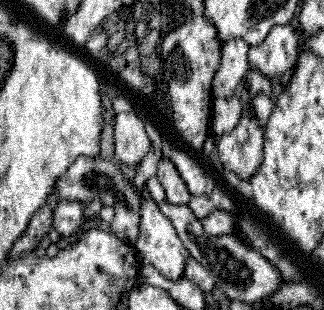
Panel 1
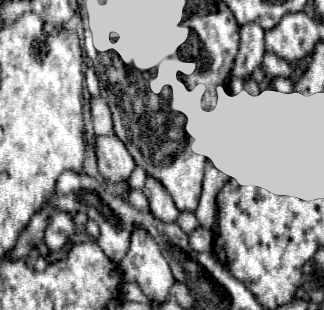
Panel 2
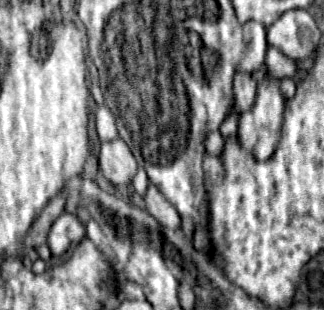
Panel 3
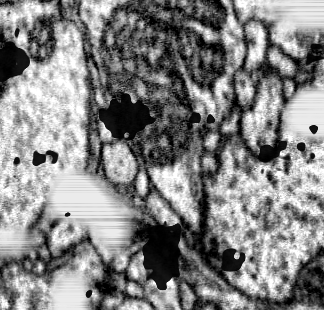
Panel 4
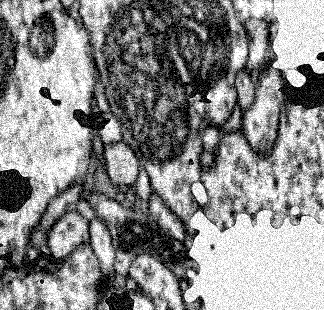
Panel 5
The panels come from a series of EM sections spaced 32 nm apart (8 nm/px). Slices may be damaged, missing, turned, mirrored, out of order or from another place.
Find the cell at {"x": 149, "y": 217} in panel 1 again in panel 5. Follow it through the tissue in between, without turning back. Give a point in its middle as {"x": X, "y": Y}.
{"x": 156, "y": 280}

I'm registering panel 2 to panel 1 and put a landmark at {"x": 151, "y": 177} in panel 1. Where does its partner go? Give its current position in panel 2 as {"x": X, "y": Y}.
{"x": 137, "y": 191}

